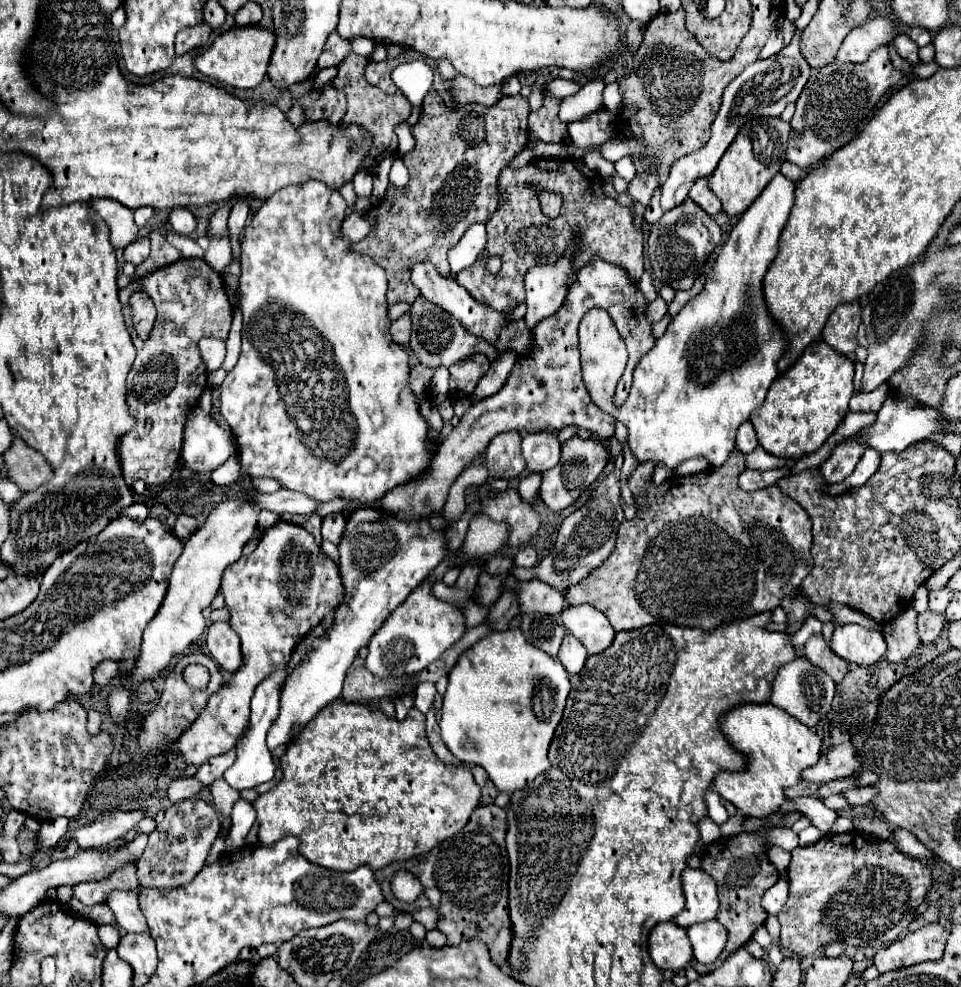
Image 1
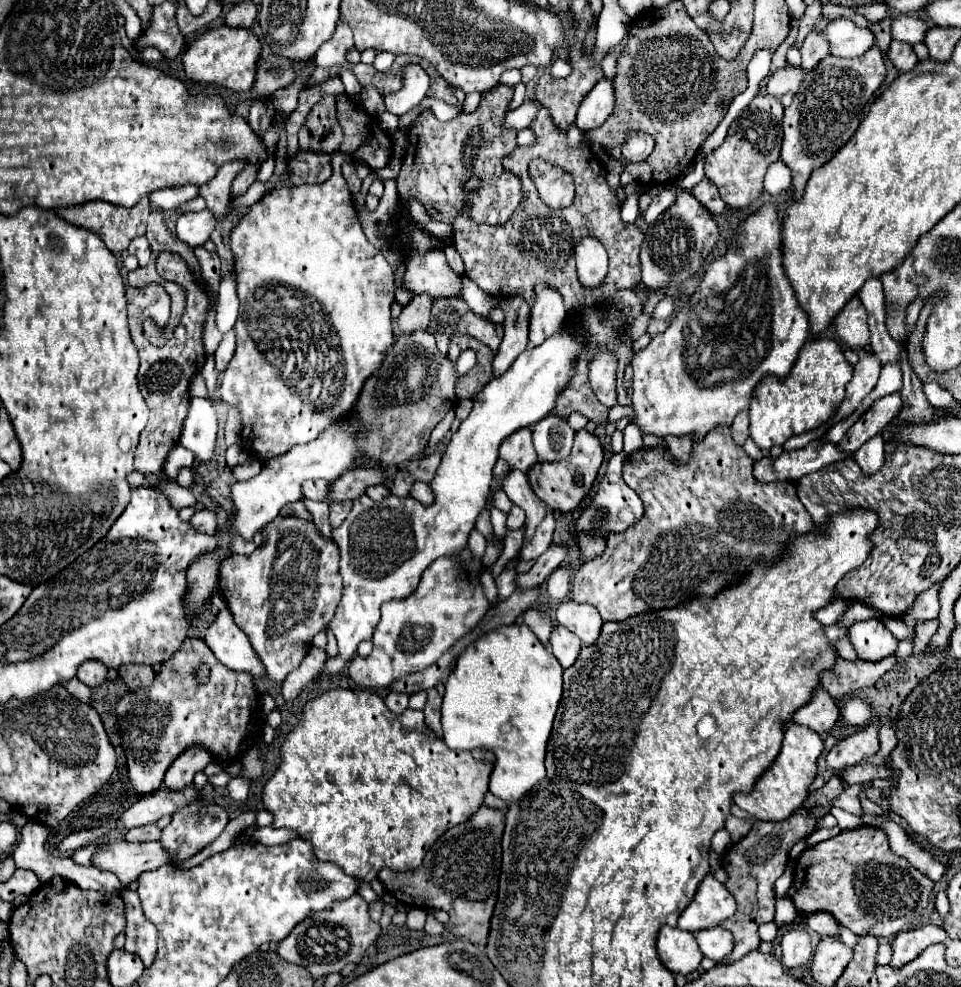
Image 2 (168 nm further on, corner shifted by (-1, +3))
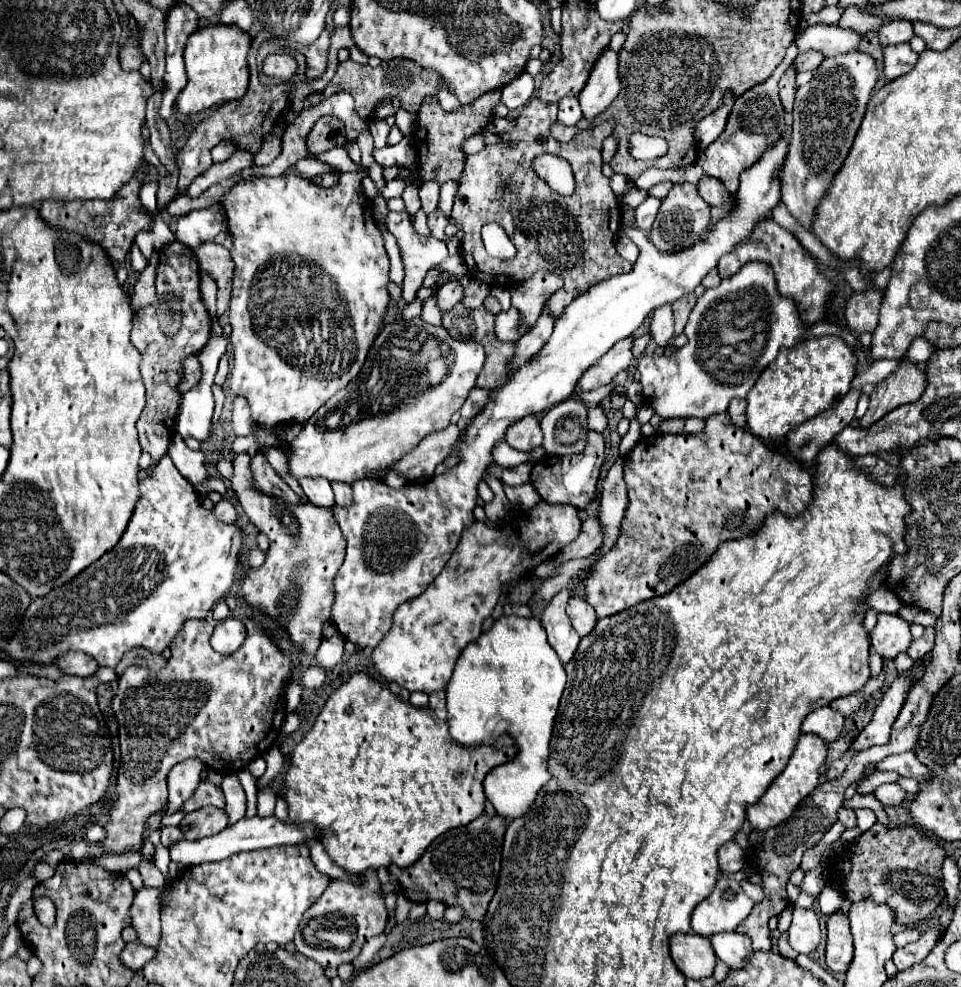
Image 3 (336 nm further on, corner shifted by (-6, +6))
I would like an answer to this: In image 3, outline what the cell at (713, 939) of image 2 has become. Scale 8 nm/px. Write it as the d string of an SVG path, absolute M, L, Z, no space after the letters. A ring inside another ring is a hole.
M719 933L711 937L715 955L729 967L729 969L743 969L745 959L753 953L751 939L741 933Z

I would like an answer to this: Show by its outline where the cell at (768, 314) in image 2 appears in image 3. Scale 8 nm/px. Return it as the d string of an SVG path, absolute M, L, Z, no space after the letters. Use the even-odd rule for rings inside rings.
M743 265L731 279L721 281L719 287L707 289L693 307L685 325L687 345L677 355L651 355L651 359L639 359L639 373L643 385L643 397L651 403L653 411L663 419L671 417L699 417L719 413L719 405L729 405L735 397L747 397L761 371L775 361L779 347L793 347L803 339L805 325L799 319L797 305L791 299L779 295L775 287L773 269L767 265Z

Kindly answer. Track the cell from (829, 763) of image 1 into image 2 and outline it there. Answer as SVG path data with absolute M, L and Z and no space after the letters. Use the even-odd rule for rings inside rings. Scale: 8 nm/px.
M868 726L856 734L838 742L826 756L826 768L832 772L842 772L848 766L862 762L868 756L874 756L880 750L878 744L878 726Z

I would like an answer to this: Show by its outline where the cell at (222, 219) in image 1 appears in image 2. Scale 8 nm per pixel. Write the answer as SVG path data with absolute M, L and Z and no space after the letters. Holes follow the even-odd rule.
M244 166L244 170L232 182L232 188L230 188L232 190L230 192L230 198L232 200L238 198L238 196L242 196L252 186L252 182L256 180L256 170L258 170L258 166Z

